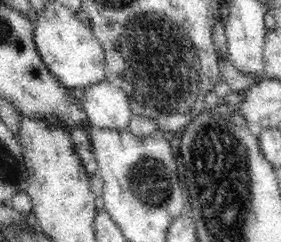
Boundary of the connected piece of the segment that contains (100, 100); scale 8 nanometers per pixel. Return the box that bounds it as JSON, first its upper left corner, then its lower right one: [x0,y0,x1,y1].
[84,81,132,131]

